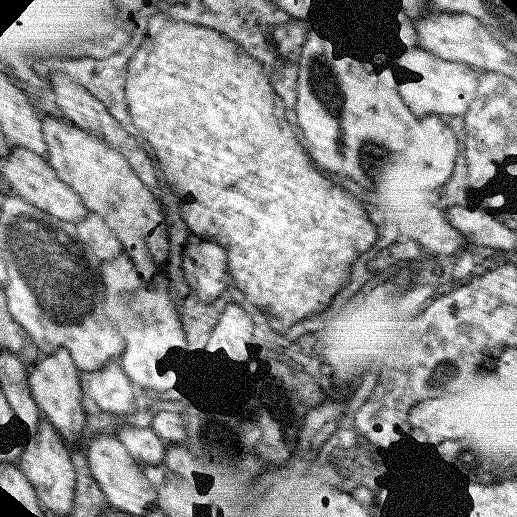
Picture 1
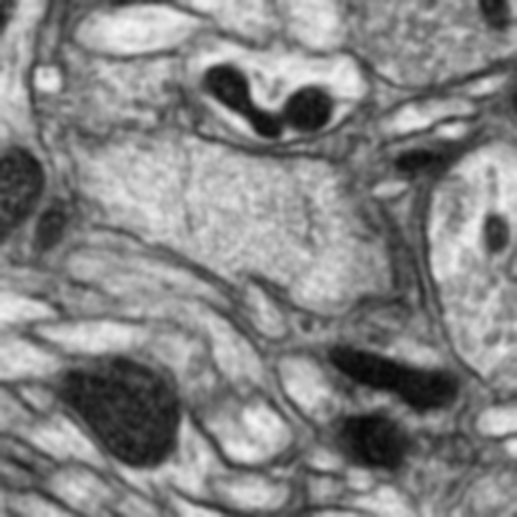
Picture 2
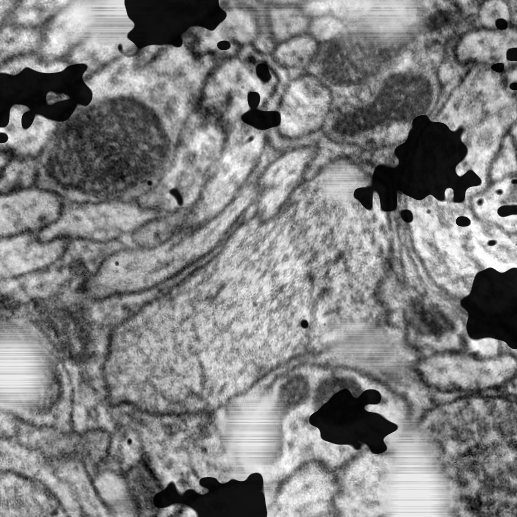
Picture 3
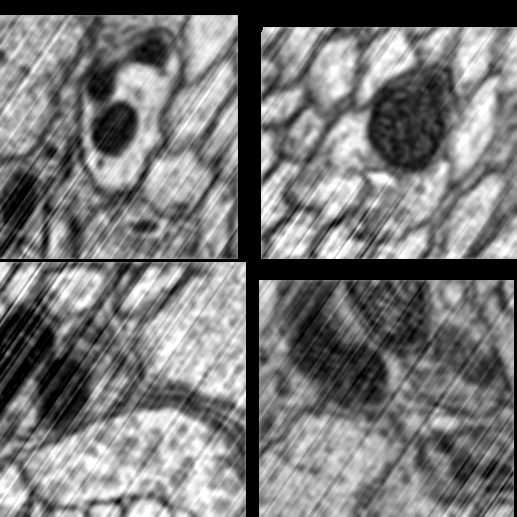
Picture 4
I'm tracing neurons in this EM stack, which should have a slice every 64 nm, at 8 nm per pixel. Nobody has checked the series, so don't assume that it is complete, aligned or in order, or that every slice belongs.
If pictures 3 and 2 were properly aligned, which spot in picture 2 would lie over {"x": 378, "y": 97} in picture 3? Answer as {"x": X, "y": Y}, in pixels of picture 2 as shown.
{"x": 402, "y": 395}

